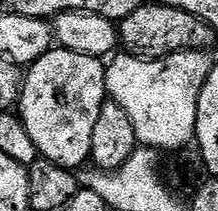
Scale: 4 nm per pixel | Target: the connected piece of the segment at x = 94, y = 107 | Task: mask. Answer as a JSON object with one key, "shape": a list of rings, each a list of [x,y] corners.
{"shape":[[[60,47],[50,48],[49,52],[44,53],[38,61],[28,66],[21,86],[19,118],[34,141],[38,154],[44,160],[52,161],[54,165],[61,165],[64,169],[77,171],[92,158],[91,139],[95,131],[95,123],[99,121],[99,111],[107,100],[106,68],[106,62],[100,57],[76,54],[75,51]]]}

